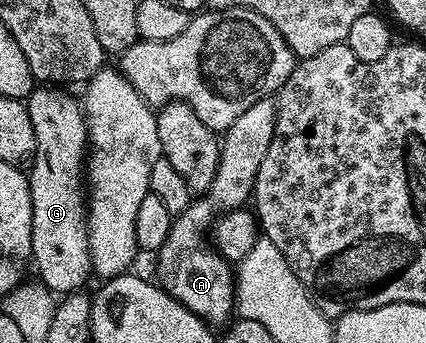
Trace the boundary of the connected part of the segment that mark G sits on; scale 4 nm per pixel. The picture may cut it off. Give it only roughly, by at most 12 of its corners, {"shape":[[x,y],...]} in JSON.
{"shape":[[58,86],[26,99],[27,182],[39,281],[91,277],[81,103]]}

